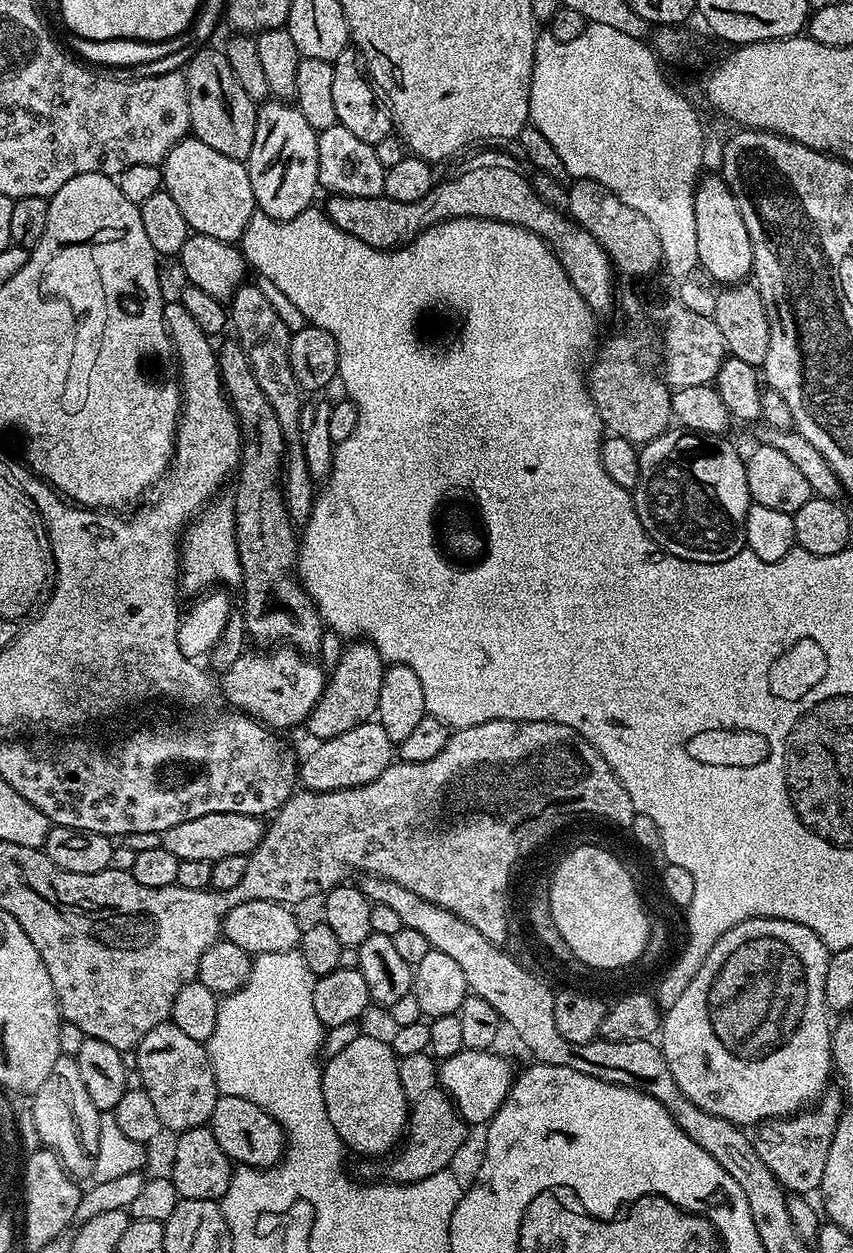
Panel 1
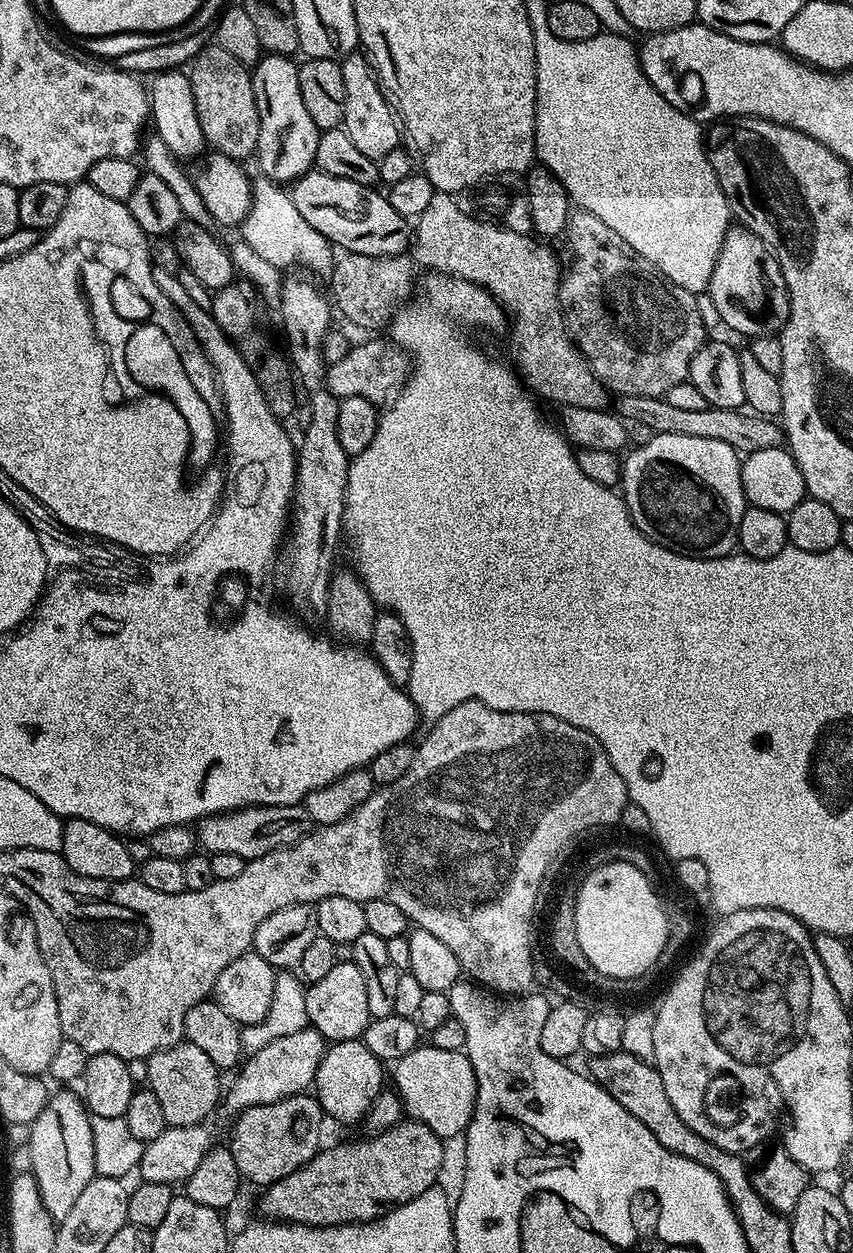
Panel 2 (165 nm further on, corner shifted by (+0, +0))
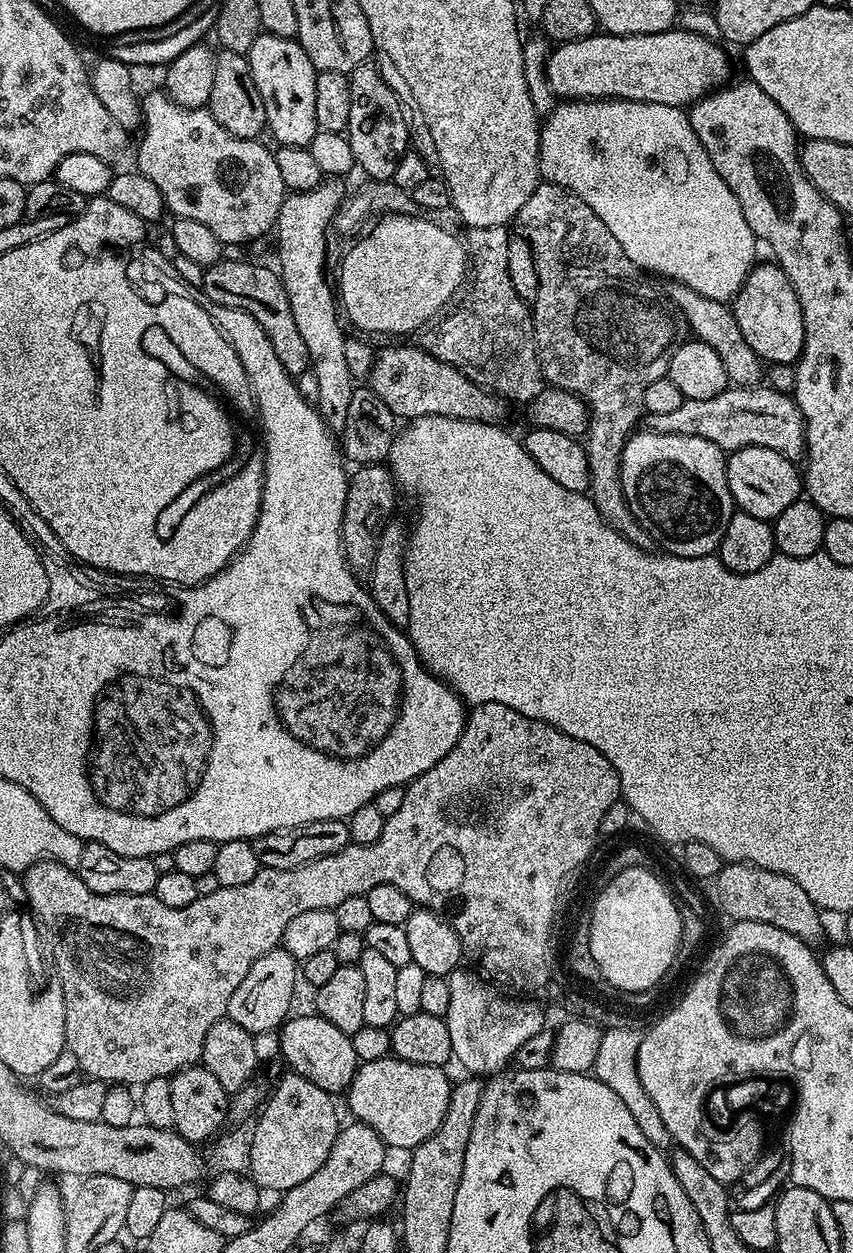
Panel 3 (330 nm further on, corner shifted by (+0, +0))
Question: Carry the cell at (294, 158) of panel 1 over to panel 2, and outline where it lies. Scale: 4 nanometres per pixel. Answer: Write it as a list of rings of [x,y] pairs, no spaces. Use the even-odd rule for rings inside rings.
[[[264,54],[252,72],[260,119],[255,159],[260,160],[259,171],[277,182],[291,181],[315,165],[321,134],[302,102],[302,89],[298,87],[298,64],[292,60],[295,59],[288,54]]]

